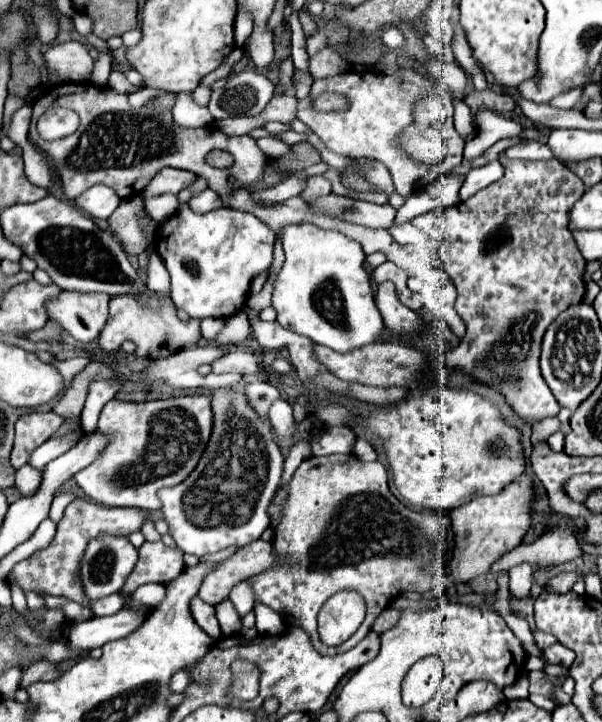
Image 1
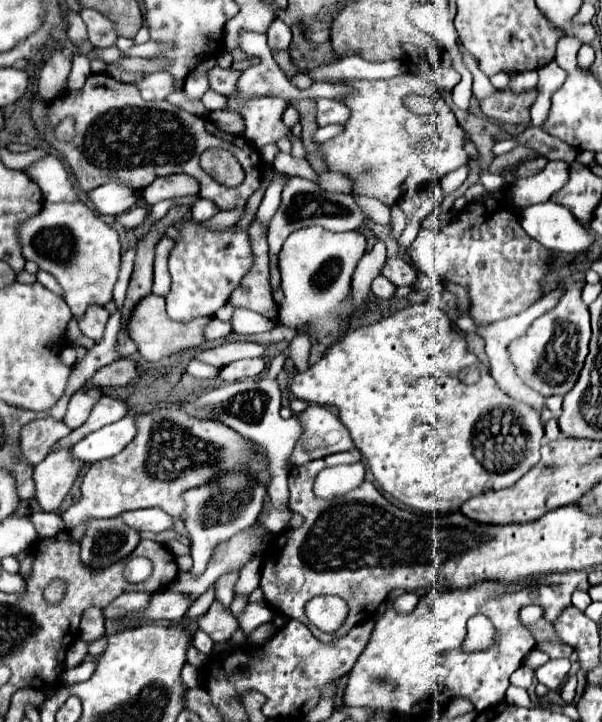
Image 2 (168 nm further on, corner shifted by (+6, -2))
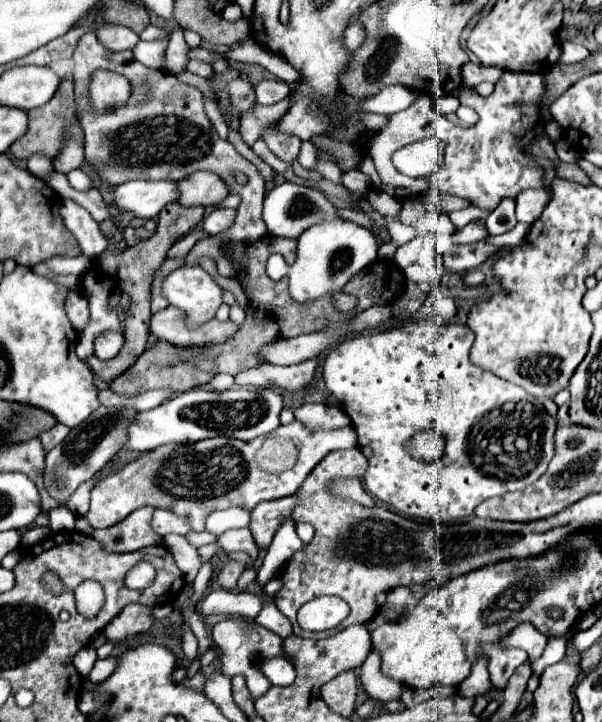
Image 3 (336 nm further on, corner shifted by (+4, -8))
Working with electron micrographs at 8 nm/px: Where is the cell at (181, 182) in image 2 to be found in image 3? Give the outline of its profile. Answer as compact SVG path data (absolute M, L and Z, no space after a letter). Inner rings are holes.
M197 171L187 179L181 179L179 191L179 203L183 203L185 207L217 207L229 195L229 187L223 183L223 179L211 171Z

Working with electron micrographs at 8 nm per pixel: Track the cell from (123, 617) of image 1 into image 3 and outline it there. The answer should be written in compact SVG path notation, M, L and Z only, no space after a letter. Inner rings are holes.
M211 591L203 601L199 603L199 611L205 615L215 615L215 613L227 613L227 615L241 615L255 619L259 611L267 605L273 603L275 595L267 593L235 593L235 591Z

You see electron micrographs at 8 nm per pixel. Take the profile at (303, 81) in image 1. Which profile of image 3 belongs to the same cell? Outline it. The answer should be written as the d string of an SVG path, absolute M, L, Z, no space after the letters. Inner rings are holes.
M305 141L301 147L301 153L299 153L299 163L303 169L313 169L315 161L317 161L317 149L313 147L311 141Z

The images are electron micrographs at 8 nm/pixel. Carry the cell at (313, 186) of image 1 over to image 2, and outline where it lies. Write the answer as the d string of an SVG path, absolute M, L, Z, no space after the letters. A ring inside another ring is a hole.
M321 173L317 177L317 185L323 189L323 191L343 191L343 193L351 193L351 179L343 173Z

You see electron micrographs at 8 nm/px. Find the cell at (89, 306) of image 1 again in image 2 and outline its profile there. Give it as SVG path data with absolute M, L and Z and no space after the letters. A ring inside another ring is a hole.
M89 305L89 309L81 317L75 317L81 333L93 341L99 341L103 337L107 319L109 319L109 311L101 305Z

